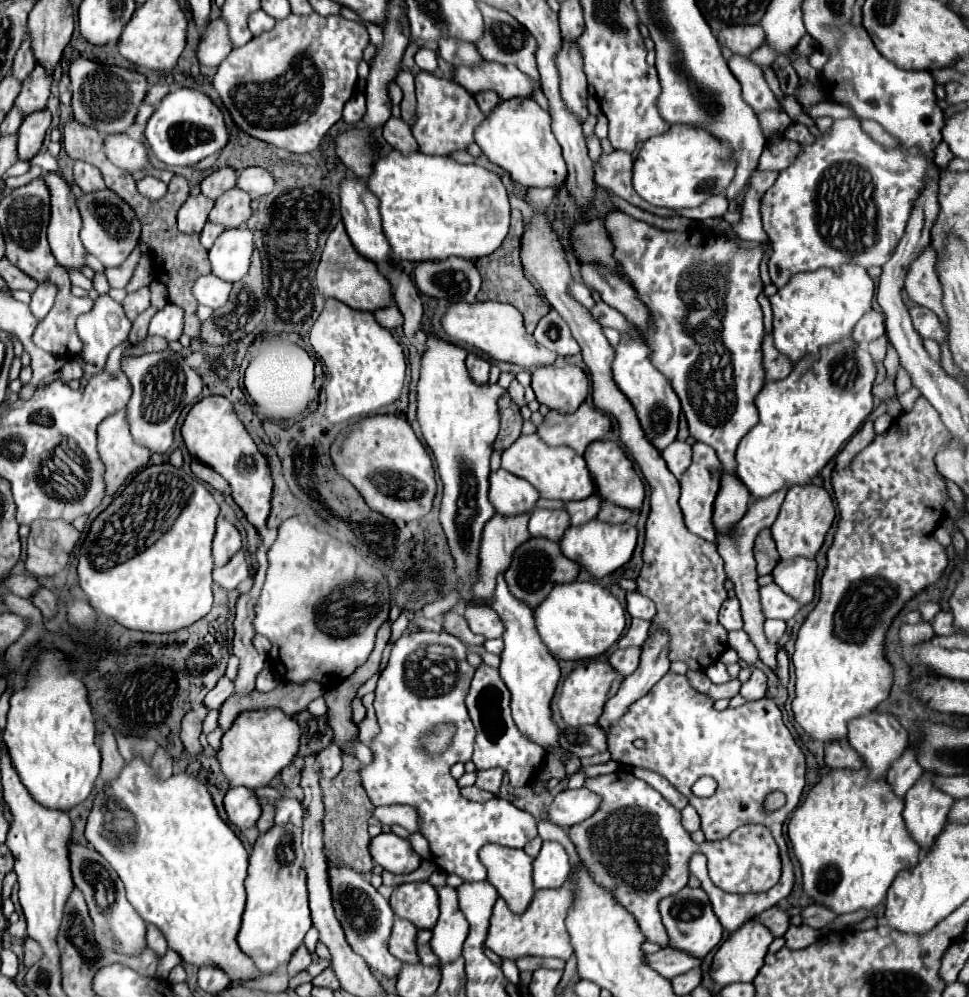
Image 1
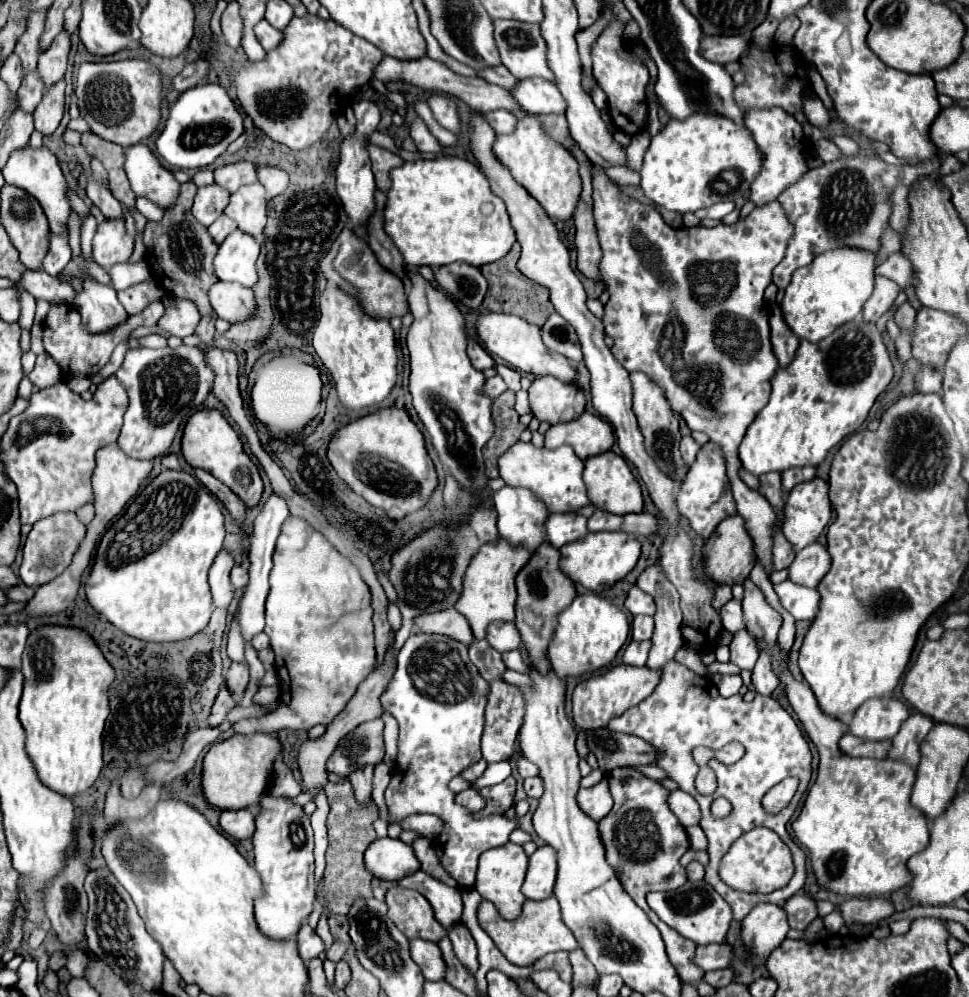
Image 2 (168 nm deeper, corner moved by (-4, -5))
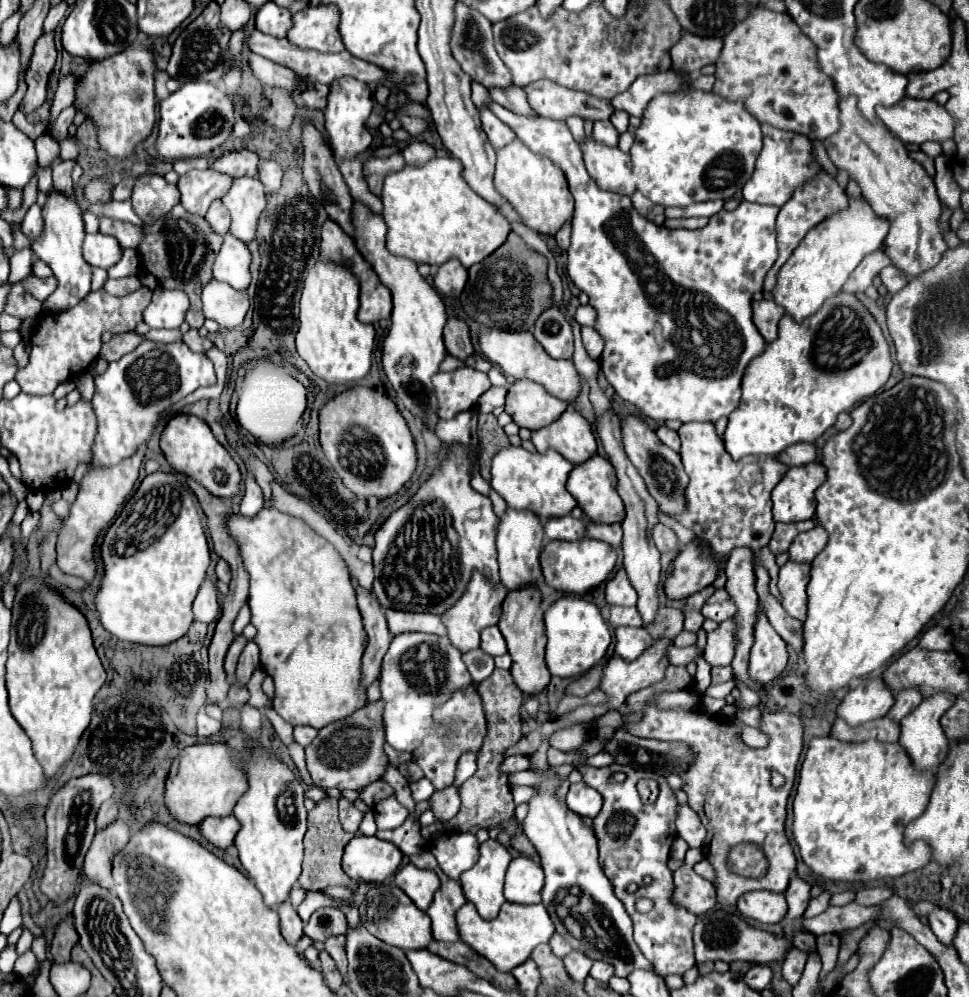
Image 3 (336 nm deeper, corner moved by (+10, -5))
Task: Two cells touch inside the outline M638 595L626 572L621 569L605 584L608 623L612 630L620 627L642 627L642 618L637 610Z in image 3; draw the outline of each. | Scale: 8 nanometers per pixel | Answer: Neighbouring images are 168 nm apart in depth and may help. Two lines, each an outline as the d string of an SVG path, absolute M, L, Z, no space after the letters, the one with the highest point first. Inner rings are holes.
M621 569L605 584L605 601L608 607L637 607L638 595L626 572Z
M611 606L607 608L608 623L612 630L620 627L642 627L642 618L637 607Z

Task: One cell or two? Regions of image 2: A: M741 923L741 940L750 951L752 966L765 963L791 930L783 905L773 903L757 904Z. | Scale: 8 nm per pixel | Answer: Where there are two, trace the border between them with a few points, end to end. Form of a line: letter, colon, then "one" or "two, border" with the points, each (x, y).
A: one

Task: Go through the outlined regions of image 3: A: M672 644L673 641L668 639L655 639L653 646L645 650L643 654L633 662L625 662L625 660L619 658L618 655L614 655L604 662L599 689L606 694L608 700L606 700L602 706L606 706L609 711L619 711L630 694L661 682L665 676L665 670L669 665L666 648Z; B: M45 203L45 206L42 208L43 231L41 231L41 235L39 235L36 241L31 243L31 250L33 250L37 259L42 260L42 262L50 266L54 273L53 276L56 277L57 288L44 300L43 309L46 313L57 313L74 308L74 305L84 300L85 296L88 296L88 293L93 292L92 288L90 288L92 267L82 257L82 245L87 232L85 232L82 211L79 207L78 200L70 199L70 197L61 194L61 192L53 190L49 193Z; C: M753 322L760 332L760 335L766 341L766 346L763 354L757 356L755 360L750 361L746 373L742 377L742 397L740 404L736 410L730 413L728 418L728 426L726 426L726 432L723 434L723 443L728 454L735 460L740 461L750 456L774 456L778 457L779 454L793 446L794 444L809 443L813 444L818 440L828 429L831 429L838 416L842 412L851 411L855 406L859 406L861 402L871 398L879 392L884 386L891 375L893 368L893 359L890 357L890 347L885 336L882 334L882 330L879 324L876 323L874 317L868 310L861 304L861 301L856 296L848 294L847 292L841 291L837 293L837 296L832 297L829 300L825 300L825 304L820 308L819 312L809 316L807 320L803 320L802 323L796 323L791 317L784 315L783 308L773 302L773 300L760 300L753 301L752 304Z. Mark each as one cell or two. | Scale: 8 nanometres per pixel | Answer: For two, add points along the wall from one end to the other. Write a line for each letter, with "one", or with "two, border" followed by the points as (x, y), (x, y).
A: one
B: one
C: two, border (784, 316), (778, 322), (775, 340), (766, 345)

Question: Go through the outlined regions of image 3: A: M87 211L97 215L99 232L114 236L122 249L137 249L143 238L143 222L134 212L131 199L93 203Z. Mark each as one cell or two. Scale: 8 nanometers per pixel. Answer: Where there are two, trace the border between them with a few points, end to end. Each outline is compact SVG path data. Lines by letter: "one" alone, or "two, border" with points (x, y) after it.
A: two, border (97, 217), (99, 215), (107, 215), (142, 227)

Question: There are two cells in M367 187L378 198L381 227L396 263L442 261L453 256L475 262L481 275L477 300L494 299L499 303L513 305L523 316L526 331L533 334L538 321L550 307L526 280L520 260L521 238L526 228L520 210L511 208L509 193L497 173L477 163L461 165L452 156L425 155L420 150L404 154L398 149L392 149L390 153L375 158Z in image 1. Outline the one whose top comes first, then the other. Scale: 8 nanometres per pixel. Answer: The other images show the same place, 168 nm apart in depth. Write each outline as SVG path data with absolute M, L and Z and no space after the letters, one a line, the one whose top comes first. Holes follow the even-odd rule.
M392 149L375 158L367 187L378 198L381 227L396 263L442 261L453 256L476 262L494 253L508 234L511 223L509 193L497 173L477 163L461 165L452 156L425 155L420 150L404 154Z
M511 208L511 223L504 242L494 253L480 257L475 262L481 275L481 289L480 293L477 293L477 300L494 299L494 301L500 301L499 303L513 305L523 316L526 331L533 334L538 321L546 315L550 307L539 297L532 284L526 280L525 271L522 268L520 260L521 238L523 238L525 230L520 210Z

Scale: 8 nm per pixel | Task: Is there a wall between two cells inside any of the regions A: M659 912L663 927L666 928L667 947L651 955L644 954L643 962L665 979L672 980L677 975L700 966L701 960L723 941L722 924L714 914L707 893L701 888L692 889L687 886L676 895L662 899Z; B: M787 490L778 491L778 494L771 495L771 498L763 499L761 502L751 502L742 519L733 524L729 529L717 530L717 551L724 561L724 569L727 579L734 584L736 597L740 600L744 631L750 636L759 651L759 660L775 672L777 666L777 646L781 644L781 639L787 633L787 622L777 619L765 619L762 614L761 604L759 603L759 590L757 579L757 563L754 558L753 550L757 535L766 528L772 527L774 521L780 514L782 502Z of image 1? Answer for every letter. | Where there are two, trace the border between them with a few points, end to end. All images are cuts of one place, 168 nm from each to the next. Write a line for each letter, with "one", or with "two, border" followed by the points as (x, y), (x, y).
A: two, border (667, 946), (684, 953), (700, 960)
B: two, border (765, 619), (762, 623), (762, 632), (765, 639), (777, 645)

